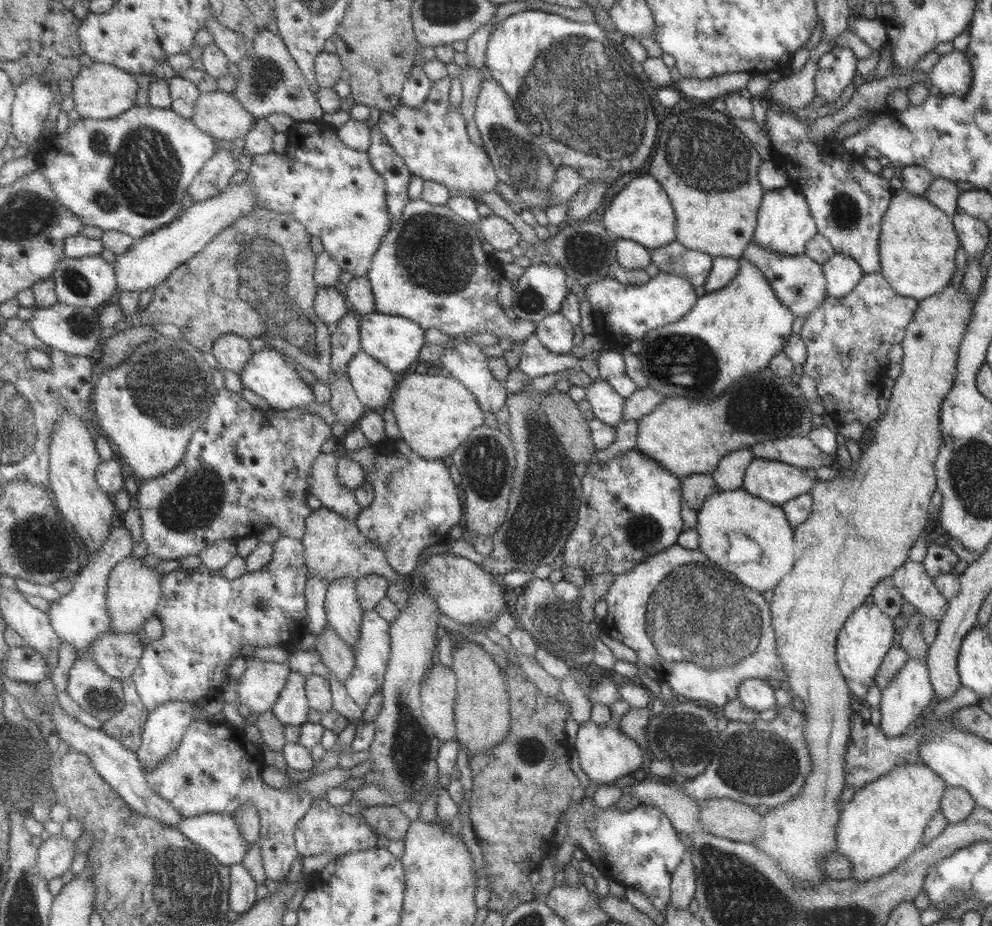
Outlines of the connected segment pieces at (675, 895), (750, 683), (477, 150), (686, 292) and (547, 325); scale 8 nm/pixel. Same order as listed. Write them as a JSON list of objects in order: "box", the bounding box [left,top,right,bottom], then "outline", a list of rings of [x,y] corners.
[{"box":[670,848,695,910],"outline":[[[687,848],[687,852],[675,866],[671,877],[670,900],[677,910],[679,908],[687,909],[691,898],[694,898],[695,872],[691,864],[691,852],[692,848]]]},{"box":[737,679,774,714],"outline":[[[743,679],[737,687],[737,700],[756,714],[761,710],[767,710],[774,705],[773,687],[767,680],[763,679]]]},{"box":[378,76,499,198],"outline":[[[451,76],[434,81],[431,94],[419,109],[400,105],[393,113],[383,111],[380,114],[378,126],[387,136],[389,144],[401,155],[414,176],[420,176],[426,181],[435,181],[445,184],[452,191],[452,196],[465,196],[467,198],[481,196],[481,191],[492,191],[499,184],[498,172],[493,159],[488,155],[484,146],[477,146],[469,139],[467,120],[463,117],[462,109],[451,104]]]},{"box":[585,271,697,344],"outline":[[[659,271],[645,282],[636,285],[626,285],[608,276],[587,285],[585,292],[587,302],[591,304],[594,313],[594,334],[599,336],[601,343],[629,344],[633,340],[641,340],[650,330],[679,320],[695,304],[697,294],[694,286],[680,276]]]},{"box":[535,311,575,354],"outline":[[[561,311],[539,321],[535,333],[543,346],[555,354],[569,354],[575,346],[574,324]]]}]

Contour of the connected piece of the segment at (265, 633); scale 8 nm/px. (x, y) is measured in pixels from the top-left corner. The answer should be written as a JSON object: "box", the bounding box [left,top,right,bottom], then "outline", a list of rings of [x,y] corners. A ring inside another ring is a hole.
{"box":[133,536,310,712],"outline":[[[281,536],[277,542],[274,542],[275,552],[273,552],[273,560],[269,562],[268,566],[261,569],[259,572],[248,572],[235,580],[229,580],[219,574],[212,574],[211,572],[204,572],[203,570],[192,569],[177,569],[169,574],[163,575],[162,582],[162,601],[158,607],[158,618],[163,621],[164,624],[164,636],[161,639],[150,641],[145,646],[145,652],[143,658],[141,658],[139,666],[133,676],[137,690],[143,703],[147,705],[149,712],[155,711],[155,707],[169,701],[199,701],[204,699],[211,700],[215,698],[219,692],[221,692],[223,686],[227,683],[229,677],[229,666],[235,658],[239,656],[243,657],[243,650],[245,646],[251,646],[258,648],[263,647],[283,647],[291,646],[294,639],[303,632],[305,620],[308,615],[308,603],[306,598],[306,585],[308,584],[308,578],[310,576],[310,569],[307,567],[307,554],[306,546],[302,540],[297,538],[291,538],[289,536]]]}

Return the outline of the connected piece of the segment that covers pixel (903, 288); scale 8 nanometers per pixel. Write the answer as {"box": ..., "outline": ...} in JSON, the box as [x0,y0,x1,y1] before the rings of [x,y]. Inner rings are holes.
{"box":[878,187,960,301],"outline":[[[903,187],[899,190],[892,190],[889,206],[883,214],[883,220],[881,220],[878,239],[879,273],[883,275],[891,290],[897,294],[919,301],[937,294],[947,284],[950,284],[949,280],[955,272],[953,256],[955,256],[960,242],[953,228],[951,216],[939,210],[924,196],[911,194]]]}

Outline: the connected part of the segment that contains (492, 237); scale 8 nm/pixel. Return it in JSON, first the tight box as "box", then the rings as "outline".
{"box":[478,214,522,251],"outline":[[[495,214],[483,217],[478,224],[482,236],[496,251],[512,251],[515,246],[519,247],[522,240],[521,233],[511,221]]]}

